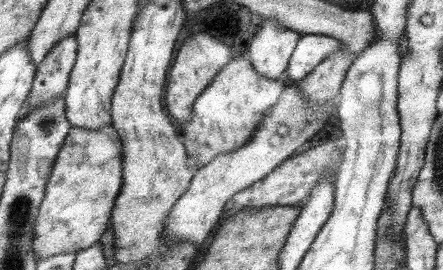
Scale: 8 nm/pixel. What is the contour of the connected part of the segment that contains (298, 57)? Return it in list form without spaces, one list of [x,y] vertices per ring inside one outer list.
[[[303,34],[297,41],[288,62],[287,74],[293,81],[301,82],[307,74],[332,56],[342,46],[336,38],[321,34]]]

